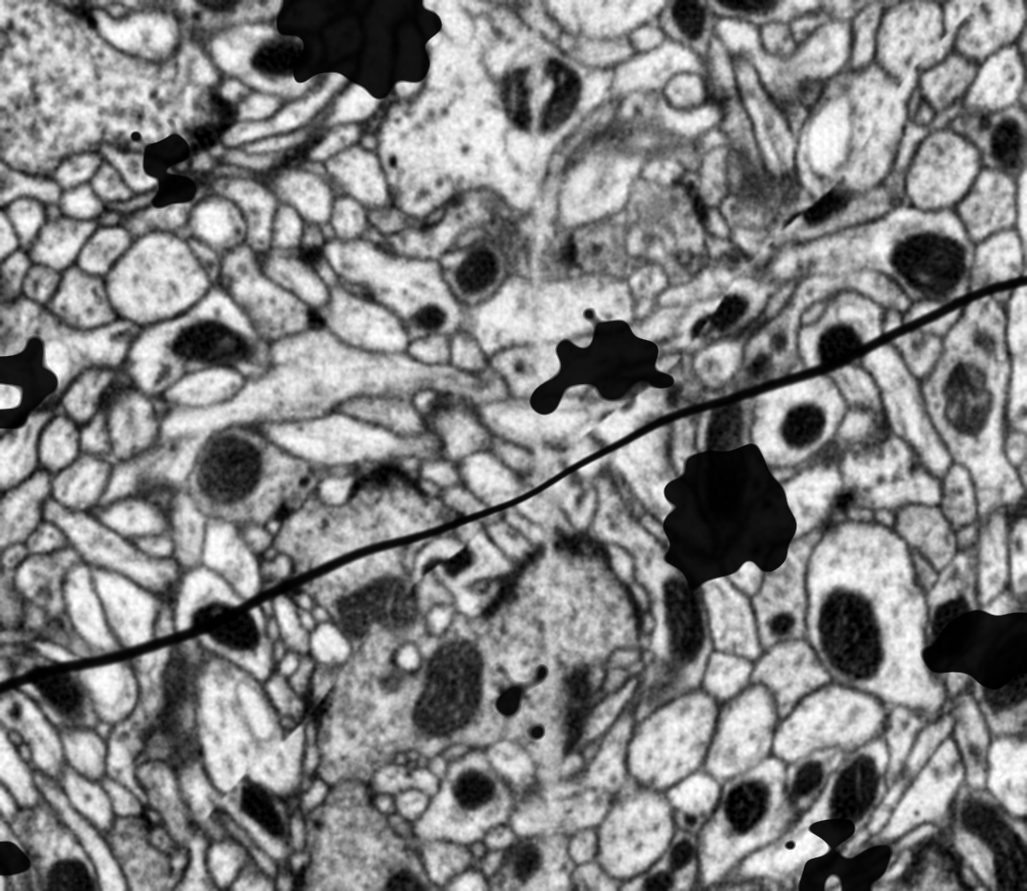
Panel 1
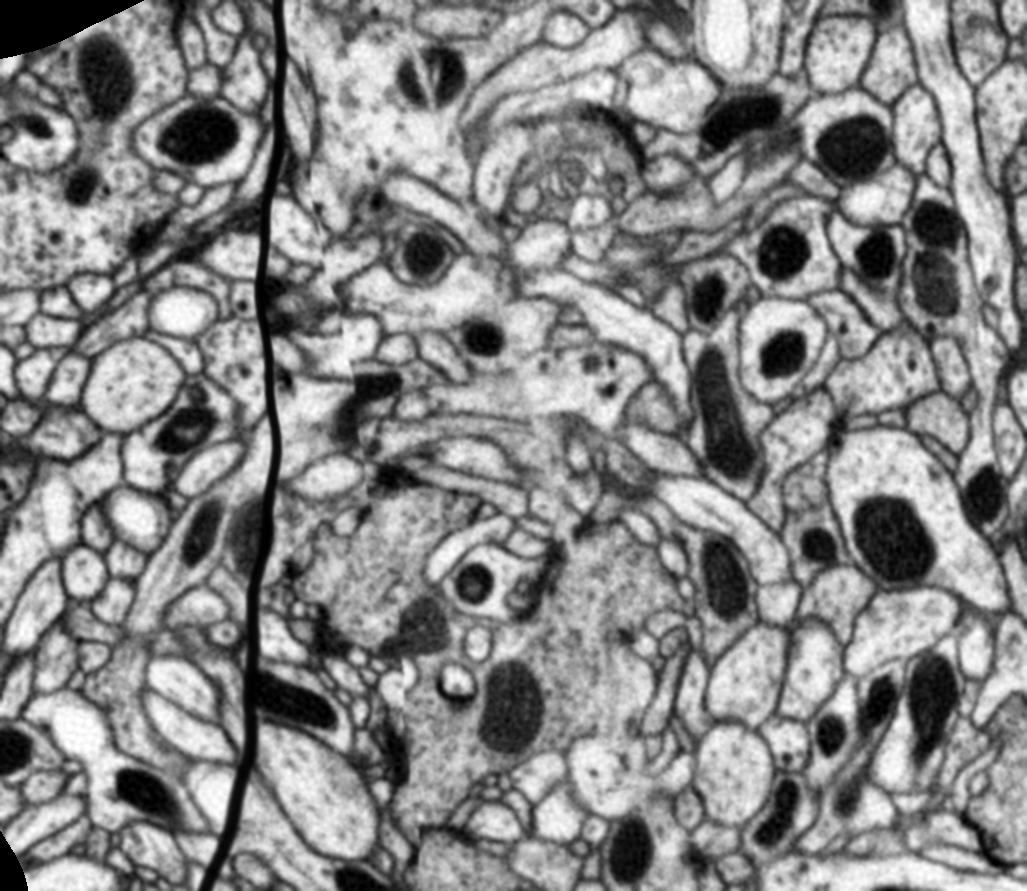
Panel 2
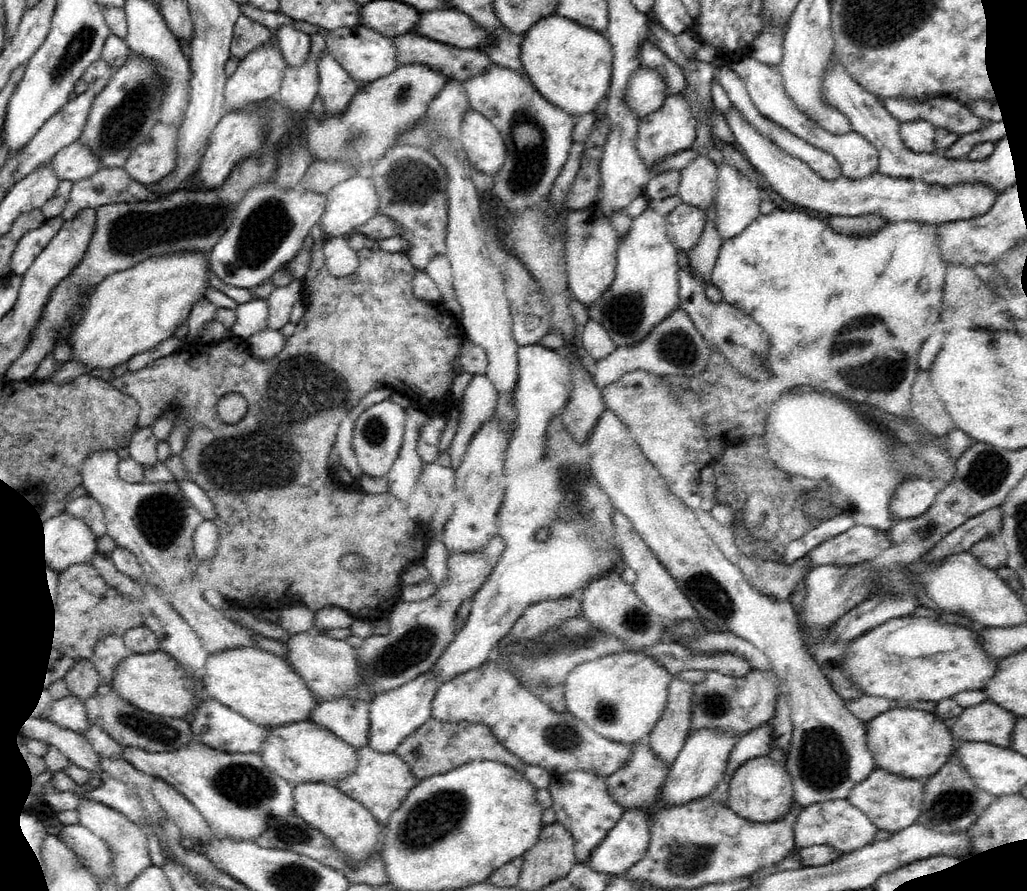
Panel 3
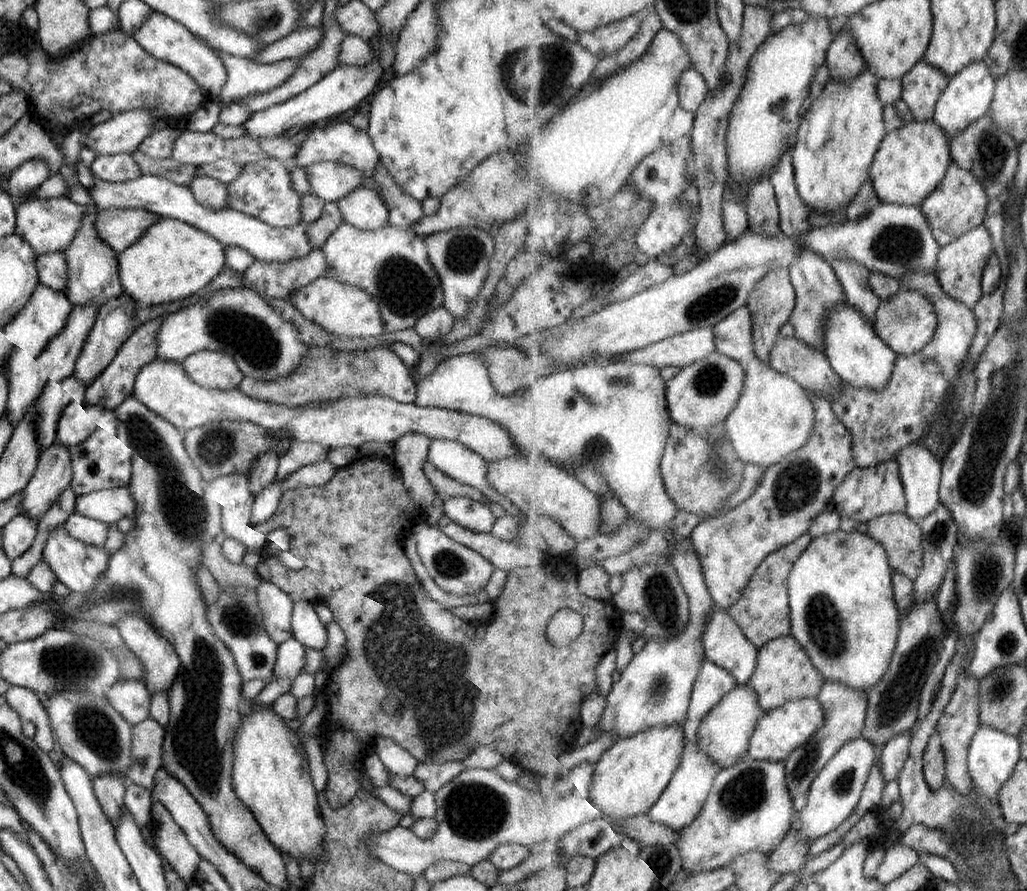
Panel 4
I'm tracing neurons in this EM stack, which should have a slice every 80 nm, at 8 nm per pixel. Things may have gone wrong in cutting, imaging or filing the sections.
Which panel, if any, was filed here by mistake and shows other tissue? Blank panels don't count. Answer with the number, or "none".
none

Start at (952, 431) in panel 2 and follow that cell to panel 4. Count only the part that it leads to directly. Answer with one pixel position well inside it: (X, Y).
(902, 537)

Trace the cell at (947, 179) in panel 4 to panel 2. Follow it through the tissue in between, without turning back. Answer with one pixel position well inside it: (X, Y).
(893, 69)

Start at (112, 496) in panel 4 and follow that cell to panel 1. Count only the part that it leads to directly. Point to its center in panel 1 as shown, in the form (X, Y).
(132, 517)

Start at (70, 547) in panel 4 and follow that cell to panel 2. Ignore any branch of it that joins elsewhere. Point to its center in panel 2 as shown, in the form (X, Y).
(204, 741)

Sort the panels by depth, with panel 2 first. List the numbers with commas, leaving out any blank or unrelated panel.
2, 1, 3, 4

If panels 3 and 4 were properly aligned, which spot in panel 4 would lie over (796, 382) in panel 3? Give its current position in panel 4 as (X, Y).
(538, 151)

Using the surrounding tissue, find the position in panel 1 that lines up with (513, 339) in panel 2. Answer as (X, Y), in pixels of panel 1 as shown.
(542, 373)

